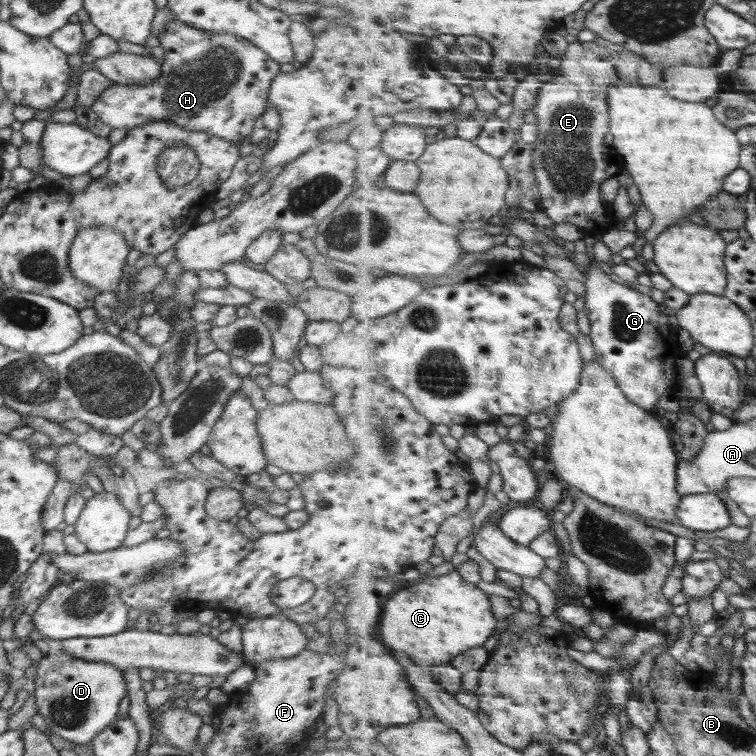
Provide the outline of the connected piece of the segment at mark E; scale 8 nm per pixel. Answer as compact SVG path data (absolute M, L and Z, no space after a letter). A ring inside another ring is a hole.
M599 37L591 42L581 42L578 40L570 45L566 56L563 58L562 66L560 70L557 70L552 82L544 83L544 87L540 92L537 108L534 110L538 119L538 126L541 131L536 149L533 152L533 160L535 161L535 172L536 175L538 175L540 190L542 191L544 197L542 207L546 209L546 212L557 224L574 224L584 230L590 240L602 238L614 229L613 217L606 213L606 202L604 201L604 198L602 198L602 186L604 186L604 182L606 182L606 180L610 180L610 178L614 178L614 176L617 178L625 178L627 165L626 162L624 162L625 159L622 154L616 150L616 147L606 143L606 136L608 136L608 133L611 133L611 115L608 92L609 89L618 82L636 82L637 84L643 84L643 86L663 85L665 82L665 68L666 67L664 65L652 62L648 57L628 49L626 45L619 45L618 43L614 43L602 37Z

